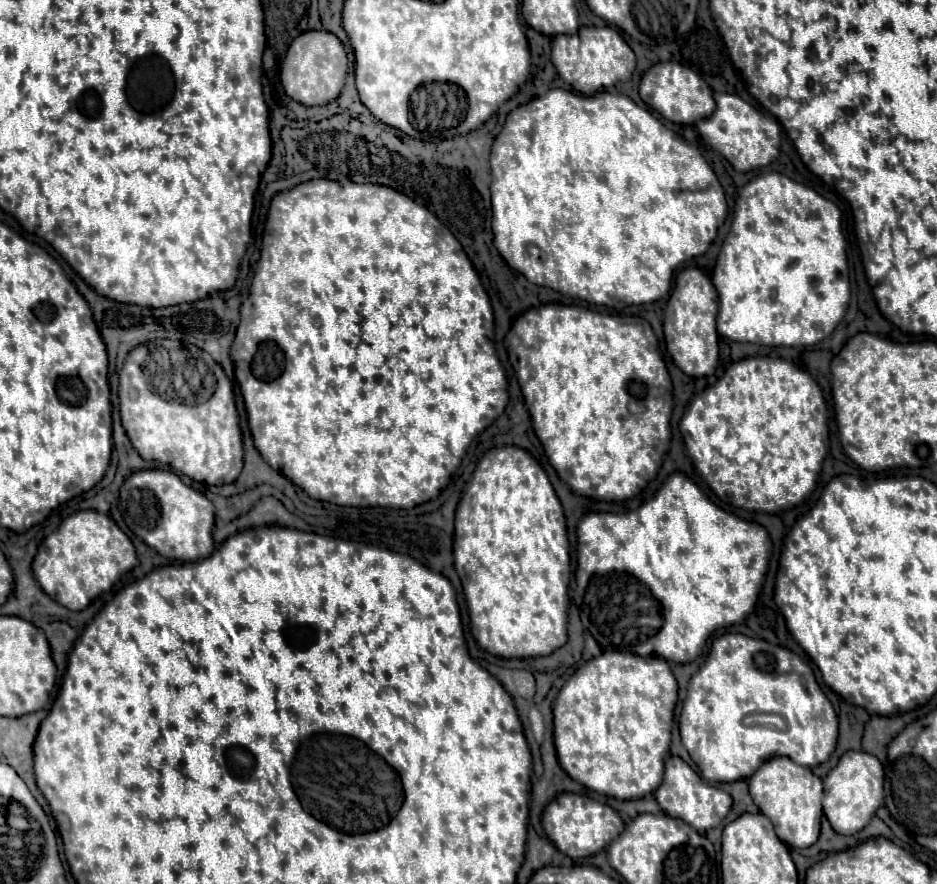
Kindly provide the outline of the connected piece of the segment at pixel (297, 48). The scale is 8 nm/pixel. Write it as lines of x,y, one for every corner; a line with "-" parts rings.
312,30
300,34
288,48
286,60
280,70
280,82
284,92
302,106
324,106
338,98
348,74
348,60
342,42
326,32
326,30

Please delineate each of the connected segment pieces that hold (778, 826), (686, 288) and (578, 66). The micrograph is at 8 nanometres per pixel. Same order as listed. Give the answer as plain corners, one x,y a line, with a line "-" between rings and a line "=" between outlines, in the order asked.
786,756
770,758
748,780
750,796
774,824
776,836
790,848
808,848
818,840
822,818
822,780
=
686,268
678,274
674,292
668,298
664,312
664,338
666,350
674,364
688,376
712,376
718,366
718,294
712,290
710,278
698,268
=
610,26
604,28
580,28
578,34
554,36
552,39
552,64
556,66
560,78
568,82
580,94
596,94
604,88
614,86
620,80
630,80
636,58
624,38

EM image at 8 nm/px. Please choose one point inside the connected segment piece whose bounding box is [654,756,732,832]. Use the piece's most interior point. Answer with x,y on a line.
683,794

